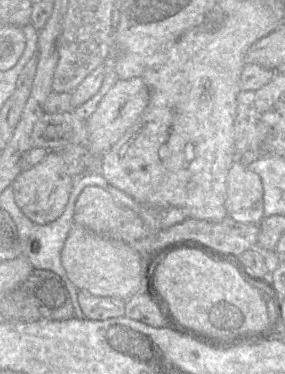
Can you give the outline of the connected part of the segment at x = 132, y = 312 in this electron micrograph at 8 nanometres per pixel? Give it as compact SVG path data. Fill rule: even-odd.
M151 289L137 293L126 301L125 316L153 328L164 327L176 331L176 324L162 298Z

